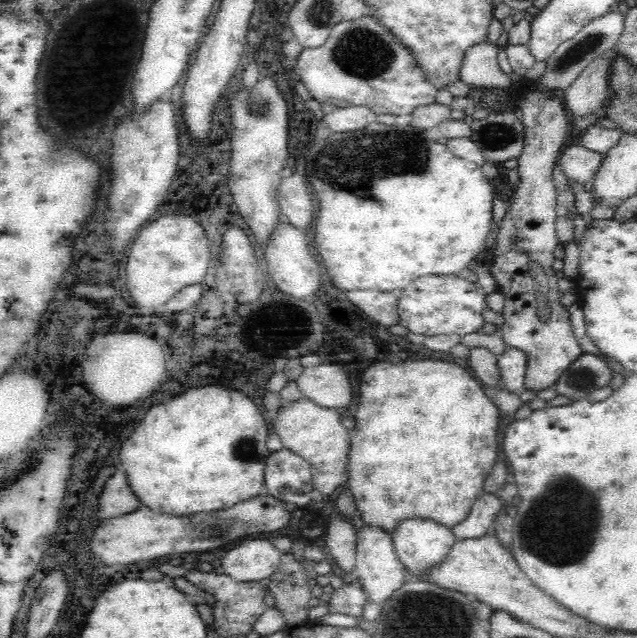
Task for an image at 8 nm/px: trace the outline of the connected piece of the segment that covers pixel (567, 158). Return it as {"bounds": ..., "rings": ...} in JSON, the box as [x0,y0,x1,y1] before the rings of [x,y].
{"bounds":[557,142,604,185],"rings":[[[578,142],[578,144],[564,147],[557,162],[570,182],[579,182],[584,185],[588,180],[593,180],[603,158],[604,155],[592,152]]]}

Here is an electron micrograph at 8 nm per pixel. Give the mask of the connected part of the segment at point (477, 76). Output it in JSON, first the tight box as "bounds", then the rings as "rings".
{"bounds":[459,43,512,89],"rings":[[[480,43],[466,49],[459,68],[459,80],[486,89],[512,88],[512,79],[498,65],[499,45]]]}

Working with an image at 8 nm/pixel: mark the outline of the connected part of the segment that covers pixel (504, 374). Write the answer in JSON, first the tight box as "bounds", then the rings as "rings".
{"bounds":[497,348,527,392],"rings":[[[514,348],[497,357],[497,365],[501,376],[501,387],[510,392],[521,392],[525,389],[527,357],[522,351]]]}

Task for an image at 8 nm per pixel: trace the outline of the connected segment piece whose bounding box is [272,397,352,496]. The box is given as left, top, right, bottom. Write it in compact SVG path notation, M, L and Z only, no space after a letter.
M306 397L281 406L272 421L274 432L280 437L283 448L298 454L312 465L314 488L324 496L331 495L338 486L346 485L352 433L341 421L337 410L318 406Z

